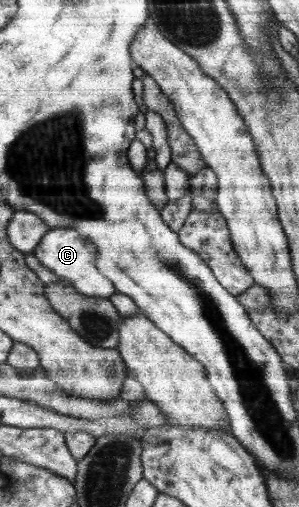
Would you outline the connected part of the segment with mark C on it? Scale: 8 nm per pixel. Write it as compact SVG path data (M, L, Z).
M54 228L43 236L43 240L37 244L37 248L33 248L31 254L59 278L70 280L77 292L91 297L108 298L117 293L117 289L113 286L113 282L97 269L95 252L97 252L95 245L89 239L79 236L79 233L72 228Z

